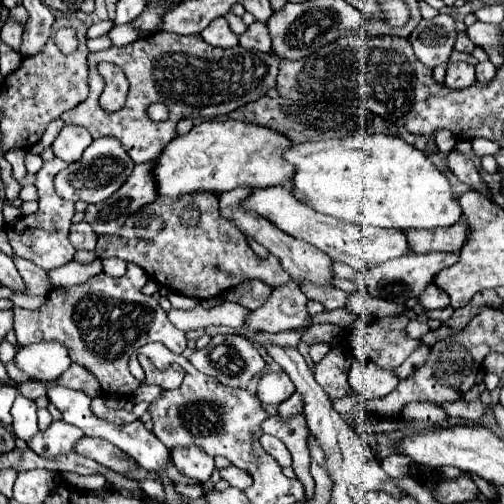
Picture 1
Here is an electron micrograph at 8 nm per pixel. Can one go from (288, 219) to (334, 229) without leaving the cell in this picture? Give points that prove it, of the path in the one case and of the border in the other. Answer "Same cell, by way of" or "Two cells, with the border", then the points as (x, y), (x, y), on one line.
Same cell, by way of (311, 223)

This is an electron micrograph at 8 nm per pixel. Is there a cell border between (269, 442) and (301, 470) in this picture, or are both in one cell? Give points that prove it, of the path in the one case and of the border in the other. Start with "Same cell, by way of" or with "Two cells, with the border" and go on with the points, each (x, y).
Two cells, with the border (264, 434), (274, 435), (275, 437), (278, 437), (283, 443), (285, 443), (287, 449), (289, 449), (292, 455), (291, 466)

